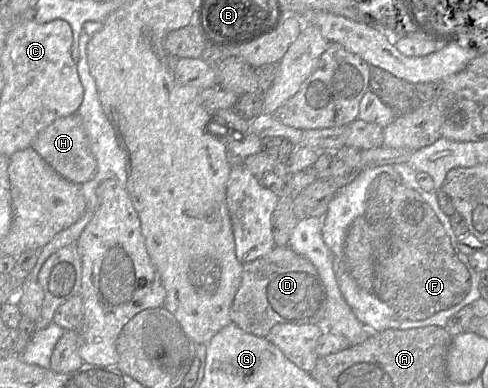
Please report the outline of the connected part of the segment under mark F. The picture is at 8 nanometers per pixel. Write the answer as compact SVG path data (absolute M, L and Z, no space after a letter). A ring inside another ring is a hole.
M381 173L368 188L365 217L375 241L373 292L399 319L424 320L466 297L470 275L436 213L419 193Z

